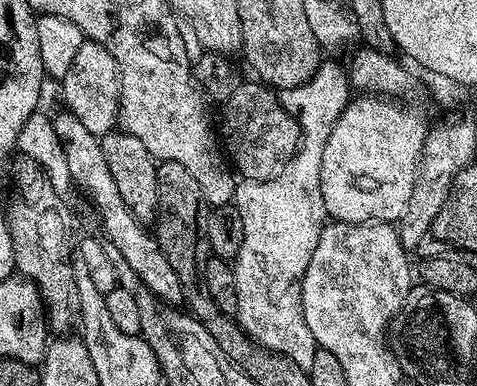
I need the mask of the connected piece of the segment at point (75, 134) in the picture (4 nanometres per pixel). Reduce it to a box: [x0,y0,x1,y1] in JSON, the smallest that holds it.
[52,110,185,306]

